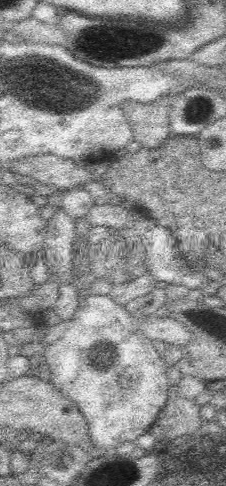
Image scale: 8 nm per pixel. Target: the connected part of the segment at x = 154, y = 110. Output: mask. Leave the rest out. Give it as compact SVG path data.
M161 96L156 101L130 101L121 104L122 110L132 124L135 141L144 147L158 148L171 136L169 120L171 103L170 97Z

